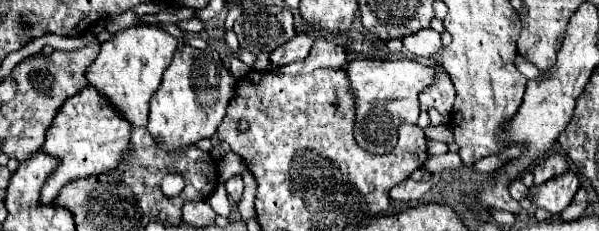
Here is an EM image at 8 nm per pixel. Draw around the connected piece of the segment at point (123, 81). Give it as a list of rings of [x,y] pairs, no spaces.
[[[157,24],[129,26],[101,44],[101,52],[87,68],[87,80],[133,124],[145,126],[149,116],[149,100],[159,88],[163,70],[171,64],[177,50],[177,38],[163,32]]]

